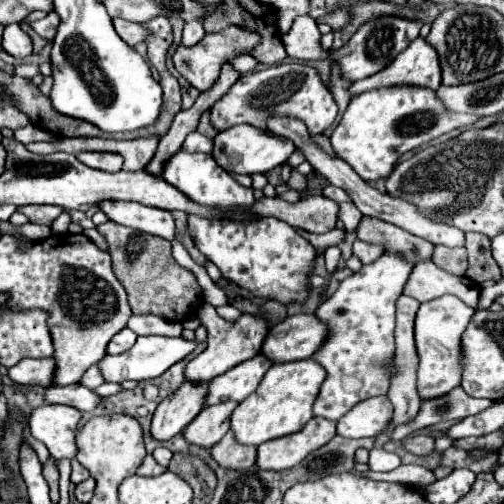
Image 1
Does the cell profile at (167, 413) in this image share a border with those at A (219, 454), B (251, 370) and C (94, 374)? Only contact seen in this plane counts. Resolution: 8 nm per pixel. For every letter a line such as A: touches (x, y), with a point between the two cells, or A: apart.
A: apart
B: touches (207, 393)
C: apart

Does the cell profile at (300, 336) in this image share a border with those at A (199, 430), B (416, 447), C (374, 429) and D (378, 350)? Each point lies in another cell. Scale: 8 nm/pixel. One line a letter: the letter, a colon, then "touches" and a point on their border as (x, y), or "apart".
A: apart
B: apart
C: apart
D: touches (326, 334)

